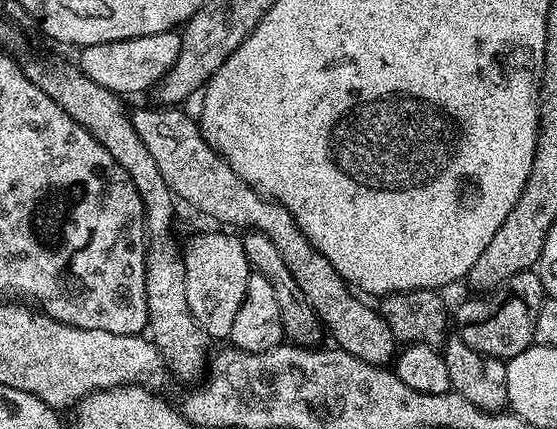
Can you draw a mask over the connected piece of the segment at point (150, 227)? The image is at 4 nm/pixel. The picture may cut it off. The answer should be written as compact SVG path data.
M28 59L23 60L22 66L24 75L30 77L30 81L34 81L34 85L38 85L38 89L42 89L42 93L46 93L46 97L50 97L58 105L62 105L62 109L66 113L70 113L70 117L74 117L74 121L78 121L78 125L85 127L104 146L106 153L110 153L110 157L114 157L114 161L118 161L118 165L122 165L122 169L126 169L130 181L134 181L134 185L138 189L138 197L142 197L144 206L144 233L146 236L144 260L146 261L146 309L148 310L146 331L158 349L158 353L163 357L165 368L171 374L173 371L180 379L197 378L196 380L199 380L205 374L210 363L210 350L208 351L210 336L200 328L198 321L190 313L190 305L186 301L184 261L178 254L178 247L176 251L176 239L172 236L172 217L176 213L178 203L172 190L166 185L166 181L162 181L162 172L158 169L154 157L150 157L146 145L142 145L142 139L138 137L138 133L134 133L129 108L124 108L125 100L121 96L115 95L110 89L102 89L102 85L90 81L90 77L86 77L86 73L82 73L79 66L73 64L71 67L68 63L35 63L34 60Z

